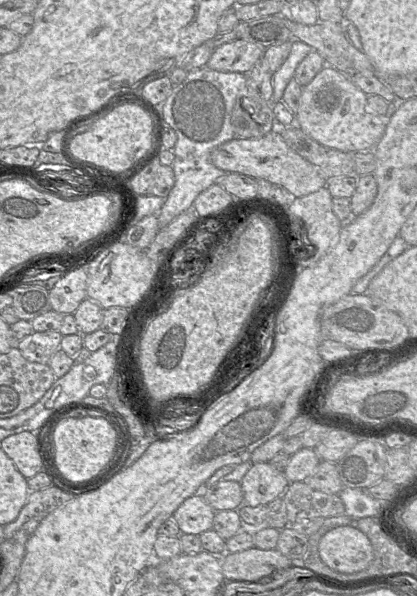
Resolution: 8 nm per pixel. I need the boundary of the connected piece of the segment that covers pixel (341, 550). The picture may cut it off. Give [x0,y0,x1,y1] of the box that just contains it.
[318,525,373,574]

